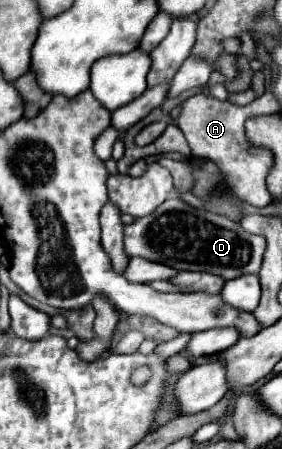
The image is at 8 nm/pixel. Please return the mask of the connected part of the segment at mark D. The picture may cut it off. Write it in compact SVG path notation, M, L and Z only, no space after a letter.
M178 197L166 199L154 213L134 219L134 223L124 227L124 253L128 257L166 263L178 271L206 271L224 279L258 273L264 251L266 239L262 235L250 235L242 231L240 223L218 213L194 209Z

